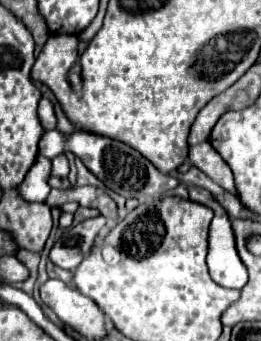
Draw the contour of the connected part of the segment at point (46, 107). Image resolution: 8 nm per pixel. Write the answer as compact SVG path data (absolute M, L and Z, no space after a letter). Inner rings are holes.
M44 97L38 103L38 119L40 119L40 125L44 129L54 129L56 127L56 117L54 117L52 103L48 99L44 99Z

